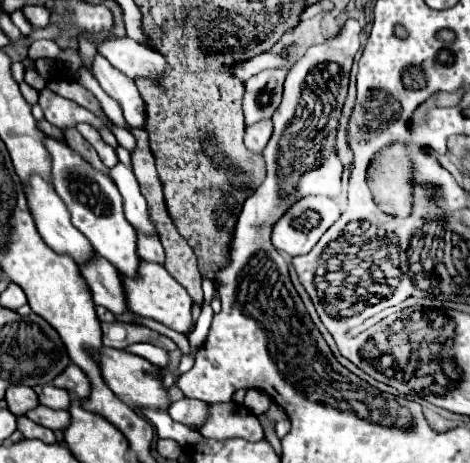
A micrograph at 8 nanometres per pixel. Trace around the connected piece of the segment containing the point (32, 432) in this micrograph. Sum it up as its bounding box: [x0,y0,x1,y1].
[19,417,57,443]

